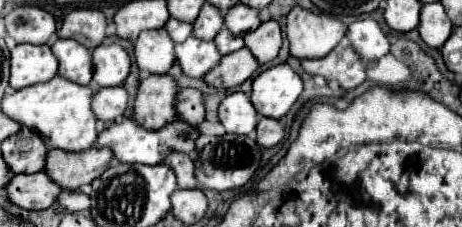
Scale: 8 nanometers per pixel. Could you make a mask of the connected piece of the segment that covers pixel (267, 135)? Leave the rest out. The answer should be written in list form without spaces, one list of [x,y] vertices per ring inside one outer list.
[[[261,118],[257,124],[257,144],[263,148],[271,148],[279,144],[285,136],[285,126],[275,118]]]

